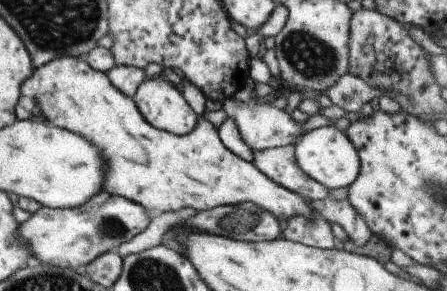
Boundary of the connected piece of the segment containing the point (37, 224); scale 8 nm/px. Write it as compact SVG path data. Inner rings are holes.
M99 193L74 208L41 206L16 227L16 235L31 252L31 265L75 270L105 252L117 251L119 245L127 243L147 227L151 215L141 205L127 199Z

